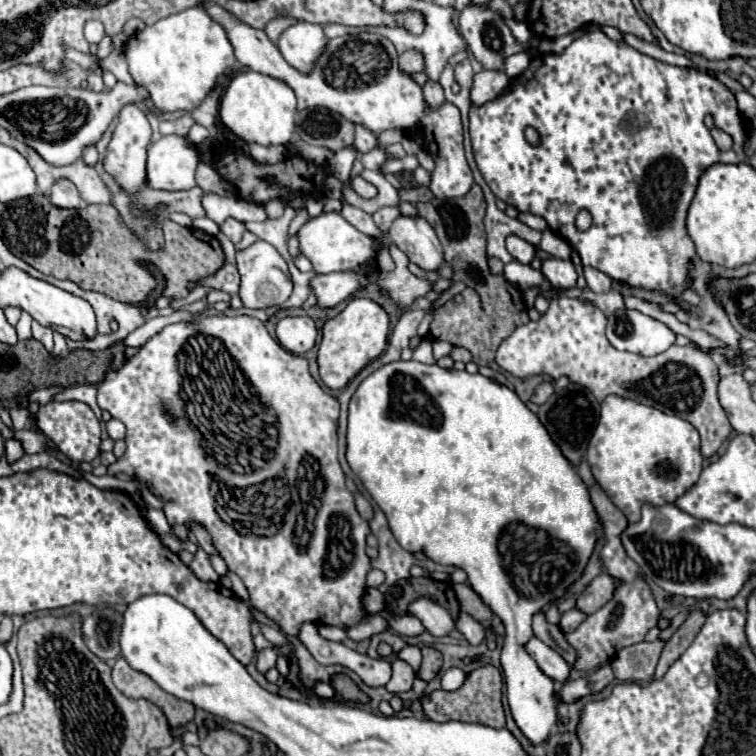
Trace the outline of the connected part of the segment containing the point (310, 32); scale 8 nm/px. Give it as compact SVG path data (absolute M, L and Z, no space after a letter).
M295 23L281 33L279 51L285 61L301 73L311 73L317 59L327 47L327 37L321 25L313 23Z

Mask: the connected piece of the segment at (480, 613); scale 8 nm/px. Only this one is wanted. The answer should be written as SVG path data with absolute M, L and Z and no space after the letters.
M459 583L459 585L453 585L455 593L457 593L457 599L459 599L459 605L461 605L461 611L469 613L471 617L475 617L477 621L485 621L489 619L493 613L491 609L481 601L481 597L467 585L467 583Z

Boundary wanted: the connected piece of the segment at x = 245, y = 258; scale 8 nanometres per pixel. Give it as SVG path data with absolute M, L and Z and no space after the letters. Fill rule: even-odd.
M255 241L247 249L237 251L235 265L237 265L237 271L241 275L239 297L243 301L243 307L265 309L265 307L273 307L273 305L283 305L289 299L291 289L293 289L289 267L287 267L285 259L279 255L279 251L275 251L275 247L271 247L269 243ZM259 285L261 285L261 295L259 295Z

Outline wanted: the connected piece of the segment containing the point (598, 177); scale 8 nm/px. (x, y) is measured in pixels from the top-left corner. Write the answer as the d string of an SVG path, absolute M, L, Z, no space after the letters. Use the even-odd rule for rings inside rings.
M587 31L585 35L577 37L563 53L555 55L537 55L531 59L529 67L517 75L515 79L511 79L511 85L495 99L483 103L483 105L471 105L469 109L469 137L471 137L471 145L473 145L473 155L477 161L477 167L483 175L483 179L487 181L487 185L491 187L491 191L495 193L495 197L499 197L501 201L505 201L507 205L513 205L515 209L523 211L523 213L531 213L531 215L539 215L543 217L551 231L557 233L559 237L563 237L571 249L575 253L579 253L583 265L593 267L603 271L605 275L609 275L615 281L627 283L631 287L641 287L647 291L659 291L671 297L673 303L677 303L685 313L689 313L689 305L681 299L681 293L685 289L689 289L691 283L691 259L695 257L695 245L687 235L685 229L685 219L687 219L687 209L691 205L691 199L695 195L697 189L697 179L701 177L701 173L715 165L715 163L745 163L747 155L743 151L743 145L747 141L747 119L739 113L737 109L737 99L735 95L717 79L707 75L701 69L693 69L693 67L677 67L677 65L667 65L661 63L649 55L639 53L637 49L629 47L625 41L613 41L609 39L603 31ZM705 115L713 117L715 127L725 129L725 133L729 133L733 137L733 147L729 151L721 151L717 149L709 129L705 127ZM525 127L535 127L537 133L541 135L541 145L533 147L527 143L525 139ZM581 209L587 209L593 217L593 223L587 231L577 231L575 227L575 217Z

